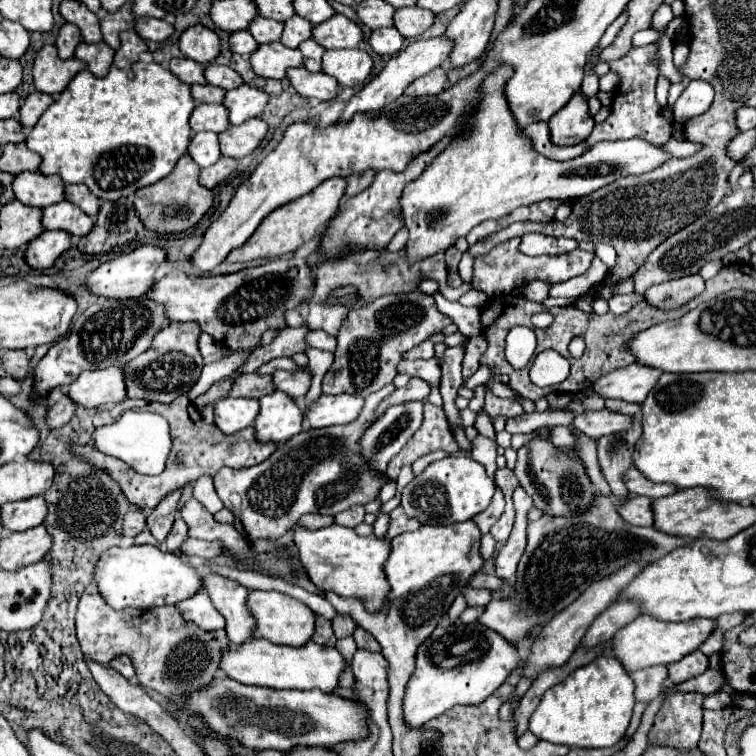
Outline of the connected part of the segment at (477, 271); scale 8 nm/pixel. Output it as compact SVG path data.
M514 237L512 241L496 245L488 255L474 259L474 273L472 273L472 289L486 293L488 299L500 297L504 293L512 293L516 287L526 285L530 281L544 281L544 283L562 283L576 275L582 275L590 263L592 253L586 253L582 249L574 249L572 253L564 255L540 255L540 257L528 257L520 253L520 237Z

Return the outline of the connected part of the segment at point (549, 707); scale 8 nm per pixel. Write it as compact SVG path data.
M600 655L542 695L528 729L538 739L568 747L614 747L628 729L634 703L634 681L630 673L616 657Z

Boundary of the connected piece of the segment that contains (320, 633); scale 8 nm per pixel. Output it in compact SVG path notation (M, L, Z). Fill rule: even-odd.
M318 617L318 621L316 621L316 633L314 633L312 641L320 643L320 645L326 645L326 647L334 647L336 637L334 637L334 631L332 631L332 625L330 625L328 619Z

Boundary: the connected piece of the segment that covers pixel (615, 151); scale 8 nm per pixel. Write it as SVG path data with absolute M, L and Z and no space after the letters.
M498 65L484 77L480 99L468 119L468 127L456 135L416 181L406 185L400 205L410 231L406 243L410 263L446 251L458 237L464 237L486 219L500 219L522 205L544 199L576 199L620 177L648 173L670 159L658 145L650 145L642 139L600 141L588 149L588 153L572 161L552 161L536 153L524 129L516 125L512 111L508 111L504 85L512 71L512 65Z

